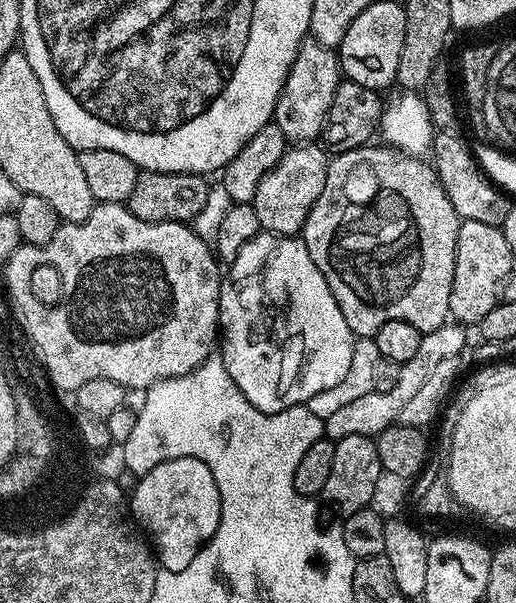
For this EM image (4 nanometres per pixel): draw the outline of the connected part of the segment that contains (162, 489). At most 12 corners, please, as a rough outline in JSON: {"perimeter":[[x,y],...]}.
{"perimeter":[[150,467],[127,499],[167,571],[187,569],[219,525],[211,469]]}

